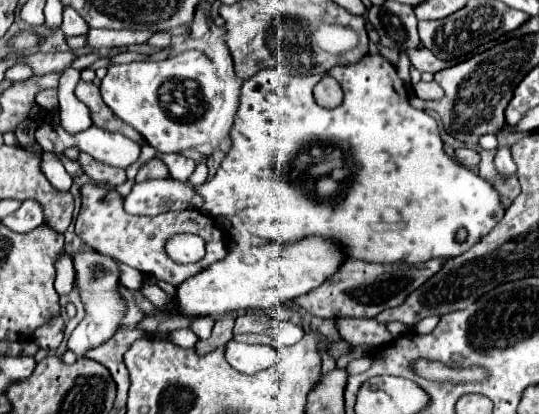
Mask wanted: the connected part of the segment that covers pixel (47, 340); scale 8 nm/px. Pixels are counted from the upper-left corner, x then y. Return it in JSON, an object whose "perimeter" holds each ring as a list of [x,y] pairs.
{"perimeter":[[[57,314],[45,326],[39,326],[31,338],[33,342],[37,342],[39,348],[57,350],[59,344],[63,342],[63,332],[65,332],[65,320],[61,318],[61,314]]]}

